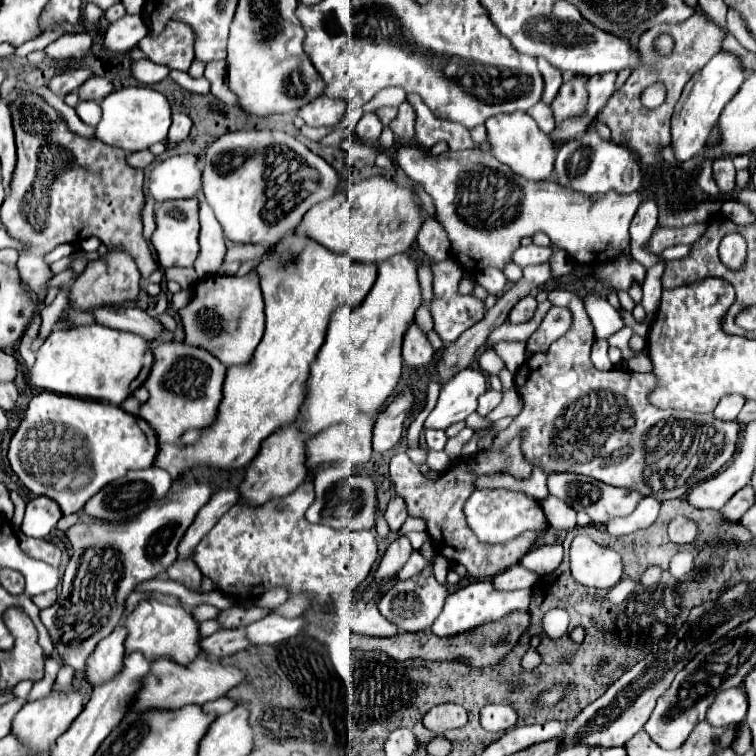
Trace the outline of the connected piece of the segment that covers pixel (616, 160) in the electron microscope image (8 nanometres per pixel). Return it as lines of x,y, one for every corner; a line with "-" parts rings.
589,132
565,142
559,148
555,160
555,180
561,186
585,194
603,194
607,190
627,194
641,188
641,166
625,146
619,146
611,140
601,140
597,132

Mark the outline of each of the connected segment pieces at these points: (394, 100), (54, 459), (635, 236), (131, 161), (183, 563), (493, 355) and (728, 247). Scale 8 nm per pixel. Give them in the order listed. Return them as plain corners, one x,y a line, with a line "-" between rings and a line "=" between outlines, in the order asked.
387,88
383,92
379,92
369,104
363,106
365,112
375,112
381,106
399,106
405,100
405,92
403,88
=
41,392
31,398
25,418
11,436
7,458
27,490
55,500
63,514
73,514
105,484
129,470
153,466
157,450
157,434
143,418
109,402
=
647,200
647,202
643,202
643,206
639,206
629,230
631,256
645,270
649,270
651,266
655,266
659,262
657,254
649,254
647,250
643,250
643,244
651,238
655,226
657,226
657,204
655,204
655,200
=
149,150
135,152
135,154
129,154
129,156
127,156
127,164
133,166
133,168
145,168
145,166
149,166
153,160
155,160
155,156
153,156
=
177,558
177,562
173,562
171,568
167,568
167,576
177,582
189,582
189,590
193,590
193,586
199,586
197,582
201,582
203,574
199,572
193,560
=
487,348
481,356
479,356
479,368
487,374
495,374
499,376
499,372
505,368
505,362
501,360
501,356
493,350
493,348
=
727,234
721,240
719,256
721,256
721,262
727,268
739,270
741,264
745,262
745,252
747,252
747,244
745,244
745,240
743,240
741,234

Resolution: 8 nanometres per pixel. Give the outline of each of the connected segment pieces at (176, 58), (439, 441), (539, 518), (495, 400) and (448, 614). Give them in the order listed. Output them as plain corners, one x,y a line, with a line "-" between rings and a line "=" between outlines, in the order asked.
169,22
161,34
147,34
139,48
155,64
187,72
193,62
193,32
183,22
=
425,430
425,440
431,450
443,450
447,436
445,436
445,430
=
475,490
471,498
465,504
465,516
471,526
471,530
477,534
481,542
507,542
515,536
519,536
525,530
547,530
549,522
541,510
541,504
535,502
529,496
523,496
519,492
509,490
=
489,388
483,396
479,396
479,408
477,408
477,412
479,412
481,416
485,416
485,414
491,412
499,402
501,402
501,392
=
477,580
459,590
459,600
457,600
457,592
447,596
445,608
435,620
435,624
431,626
431,630
437,636
451,636
451,634
461,634
463,630
475,630
475,626
483,626
487,622
497,622
499,618
505,618
507,614
513,614
513,612
529,614
527,608
531,600
531,591
501,592
501,590
495,590
495,586
491,586
491,580

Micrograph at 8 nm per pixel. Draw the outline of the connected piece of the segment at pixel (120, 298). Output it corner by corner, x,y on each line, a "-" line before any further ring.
121,246
109,250
105,256
99,260
93,260
87,264
83,274
75,280
71,288
71,302
75,308
81,310
91,310
95,306
105,306
105,304
125,304
137,298
141,288
141,272
129,252
125,252

